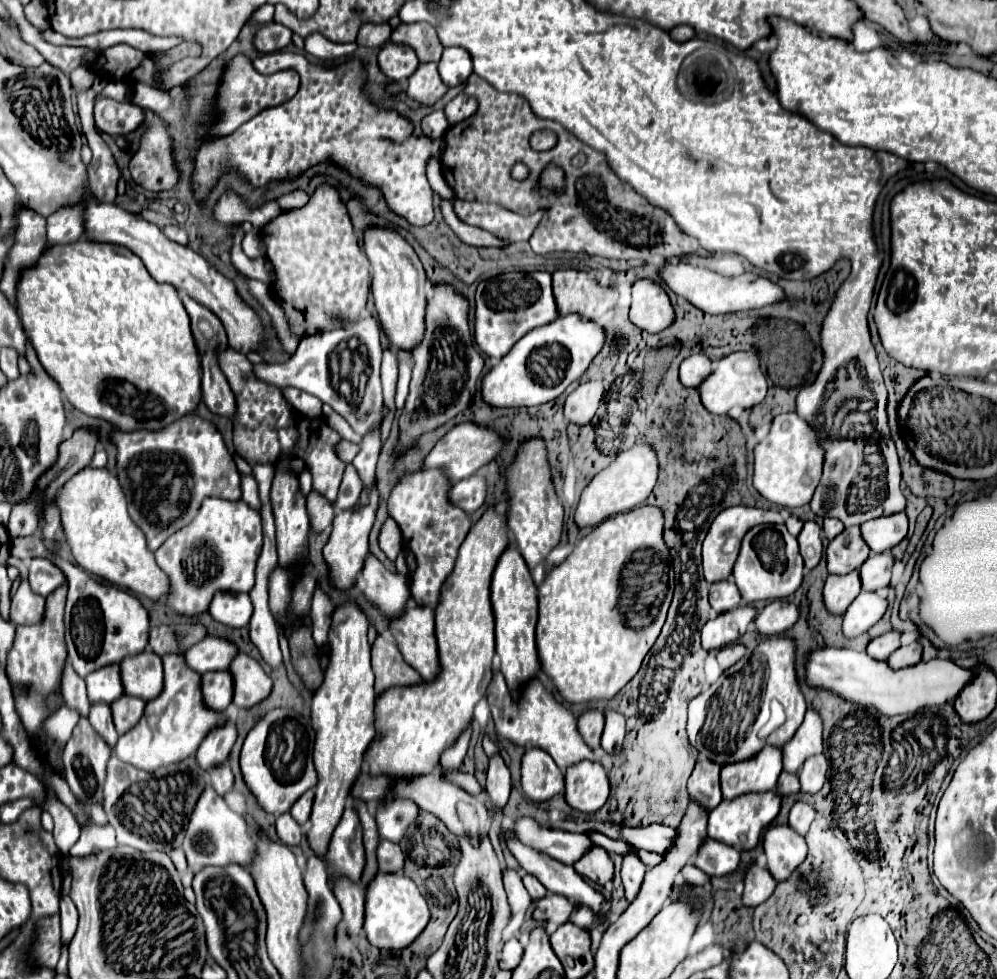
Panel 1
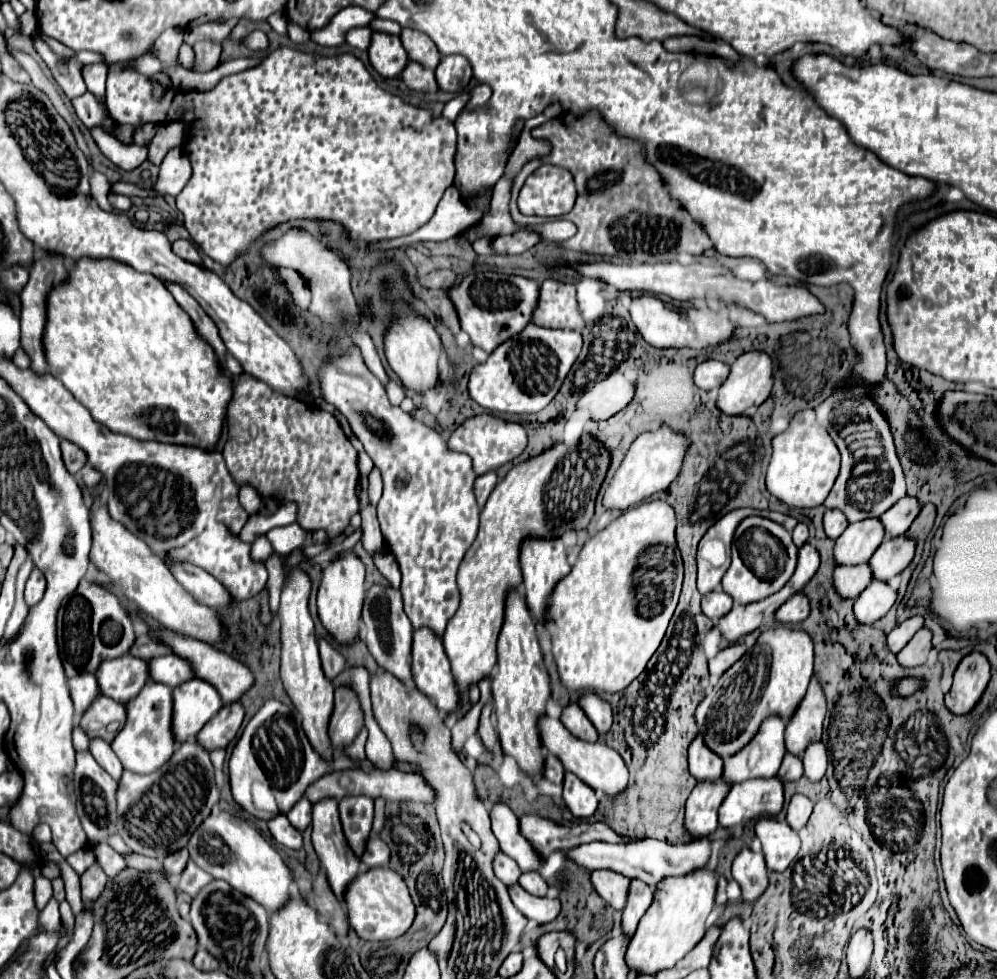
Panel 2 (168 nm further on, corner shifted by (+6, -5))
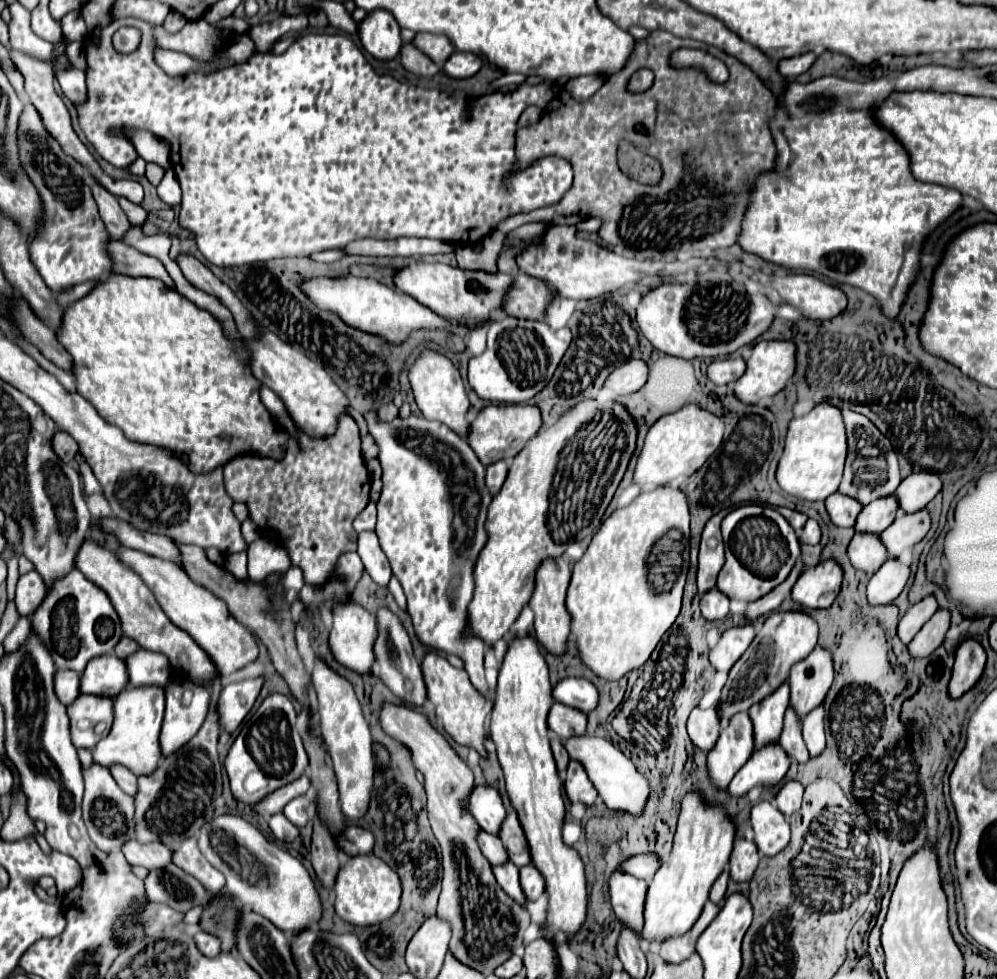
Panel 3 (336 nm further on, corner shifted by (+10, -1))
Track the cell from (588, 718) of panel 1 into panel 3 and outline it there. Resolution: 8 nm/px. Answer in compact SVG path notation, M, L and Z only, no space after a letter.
M553 703L547 723L555 735L559 735L561 739L571 739L571 737L585 735L587 715L581 713L579 709L573 709L561 703Z

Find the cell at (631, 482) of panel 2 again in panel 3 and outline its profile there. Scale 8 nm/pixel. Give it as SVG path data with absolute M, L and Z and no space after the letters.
M687 403L679 411L661 417L649 429L645 447L641 449L639 463L635 469L635 483L639 483L643 489L655 489L677 479L677 483L683 485L697 469L705 465L705 461L717 451L721 441L723 441L721 417L695 403Z

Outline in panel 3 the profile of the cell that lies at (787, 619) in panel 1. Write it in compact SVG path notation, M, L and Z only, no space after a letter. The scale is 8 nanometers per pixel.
M825 559L797 579L793 599L807 607L831 607L843 583L843 567L835 559Z

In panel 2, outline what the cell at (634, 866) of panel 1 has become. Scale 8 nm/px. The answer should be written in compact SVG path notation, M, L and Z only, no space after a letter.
M631 879L629 893L627 893L627 905L623 909L623 931L625 931L625 935L633 937L637 923L643 917L643 913L649 909L651 901L653 901L651 887L639 879Z

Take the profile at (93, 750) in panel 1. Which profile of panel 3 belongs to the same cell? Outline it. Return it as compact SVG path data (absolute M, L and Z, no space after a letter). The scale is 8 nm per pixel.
M91 765L83 769L85 777L85 797L83 797L83 821L87 825L89 837L101 851L117 851L125 841L135 839L135 803L133 797L123 793L111 773L101 769L101 765Z

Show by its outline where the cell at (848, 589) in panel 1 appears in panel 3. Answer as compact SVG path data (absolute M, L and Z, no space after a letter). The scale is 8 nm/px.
M857 533L849 543L847 553L853 567L869 575L873 575L887 561L887 549L881 541L881 533Z

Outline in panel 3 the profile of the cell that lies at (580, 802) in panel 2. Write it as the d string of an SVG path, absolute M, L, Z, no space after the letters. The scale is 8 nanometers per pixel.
M579 761L569 763L567 779L565 779L565 791L573 803L581 801L585 805L593 805L597 799L597 791L593 787L593 783L589 781L585 767Z

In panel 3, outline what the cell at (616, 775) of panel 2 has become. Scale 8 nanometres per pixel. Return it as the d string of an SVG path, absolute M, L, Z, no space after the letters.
M573 737L565 741L565 747L571 755L571 759L581 761L589 773L589 779L593 781L595 789L599 791L599 797L603 799L603 803L613 809L613 811L621 811L621 813L629 813L633 817L641 817L647 797L649 797L649 783L647 779L637 771L637 767L631 763L631 759L627 759L615 745L611 745L607 739L601 737Z

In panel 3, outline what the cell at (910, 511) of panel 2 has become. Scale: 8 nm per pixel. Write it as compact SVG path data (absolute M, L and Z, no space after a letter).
M919 471L919 473L911 473L909 477L905 477L901 485L897 487L895 495L899 499L901 511L915 513L917 509L925 509L927 503L941 491L941 487L943 483L939 475Z

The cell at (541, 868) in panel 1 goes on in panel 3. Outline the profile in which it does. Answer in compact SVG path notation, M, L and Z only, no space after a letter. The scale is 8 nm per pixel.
M475 785L465 803L465 809L483 831L497 835L497 829L501 827L501 821L505 817L505 807L495 787Z

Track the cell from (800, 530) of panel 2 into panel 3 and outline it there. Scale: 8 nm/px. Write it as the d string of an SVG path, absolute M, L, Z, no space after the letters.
M809 519L807 525L805 525L805 533L803 533L803 539L801 543L809 543L809 545L817 545L821 541L821 527L815 519Z

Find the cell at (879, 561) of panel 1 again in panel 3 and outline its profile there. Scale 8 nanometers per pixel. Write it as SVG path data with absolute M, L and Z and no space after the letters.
M927 509L915 513L899 513L897 519L881 533L888 558L897 558L910 565L913 548L927 535L931 527L931 515Z

